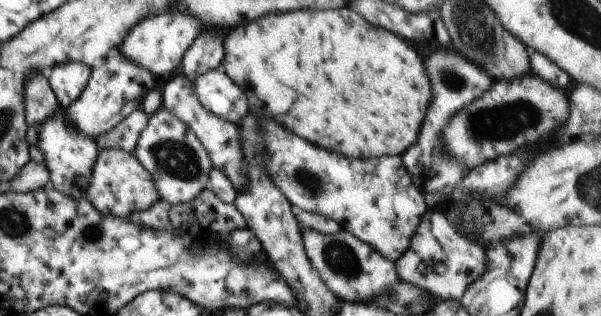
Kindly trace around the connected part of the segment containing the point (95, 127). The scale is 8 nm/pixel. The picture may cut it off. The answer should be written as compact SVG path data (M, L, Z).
M120 47L109 52L98 68L91 68L90 82L84 88L84 92L78 100L75 100L65 111L68 122L88 138L96 140L98 136L110 132L114 126L118 126L122 120L128 118L132 112L140 108L143 98L154 90L157 78L144 70L136 68L128 58L122 56Z

